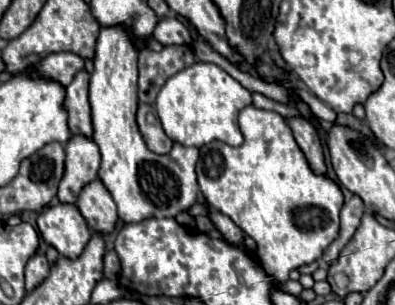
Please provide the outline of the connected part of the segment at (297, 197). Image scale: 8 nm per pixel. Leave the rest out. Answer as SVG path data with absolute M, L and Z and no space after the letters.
M248 105L240 111L238 123L244 135L240 147L220 141L200 147L196 165L200 193L210 207L228 215L256 241L262 267L286 283L292 269L316 261L336 239L344 195L334 181L312 173L282 115Z

